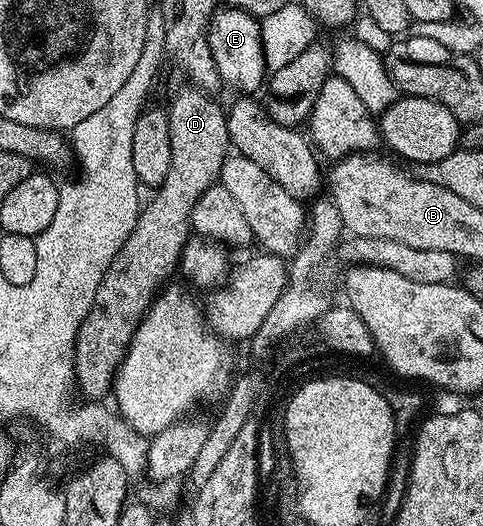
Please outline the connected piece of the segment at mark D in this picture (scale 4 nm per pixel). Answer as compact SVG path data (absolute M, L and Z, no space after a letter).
M194 84L179 86L171 98L171 107L166 107L167 123L169 124L169 172L165 180L154 191L155 199L144 205L139 211L139 218L135 221L133 232L129 240L113 256L101 284L97 288L97 296L91 311L85 316L75 340L75 380L78 389L83 389L82 397L87 400L103 400L112 393L115 373L127 354L127 346L143 319L143 313L151 304L157 291L168 281L171 273L176 273L183 257L183 249L187 239L192 237L191 210L197 204L198 198L211 185L219 182L219 173L223 162L229 157L232 149L231 137L227 131L227 115L224 107L214 102L212 95L206 90L200 90Z

